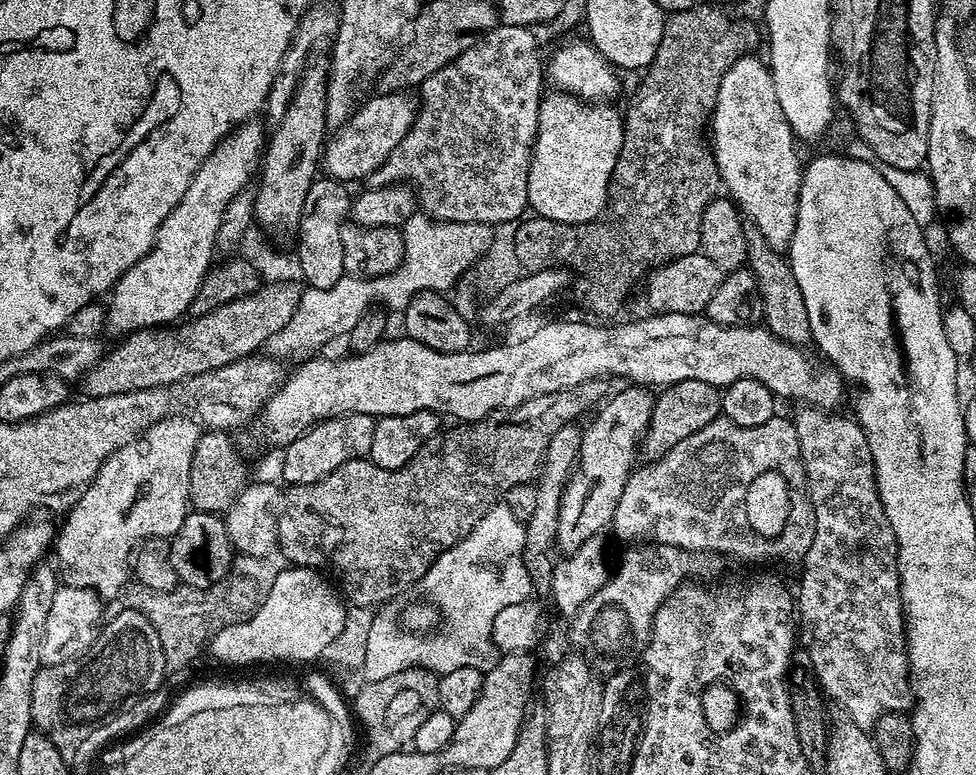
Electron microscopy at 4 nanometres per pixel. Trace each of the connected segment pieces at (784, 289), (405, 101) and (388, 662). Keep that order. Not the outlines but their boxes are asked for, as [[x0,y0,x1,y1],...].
[[744,223,812,346],[322,91,418,182],[365,502,534,680]]

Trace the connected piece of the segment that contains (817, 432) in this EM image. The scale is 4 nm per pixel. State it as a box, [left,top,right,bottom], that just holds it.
[794,406,914,730]

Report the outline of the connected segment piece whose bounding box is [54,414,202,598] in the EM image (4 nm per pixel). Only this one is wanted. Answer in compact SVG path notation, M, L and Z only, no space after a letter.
M180 414L173 415L171 418L161 420L159 424L150 426L141 436L137 436L132 443L119 448L114 454L106 460L100 467L98 474L92 479L92 483L81 493L76 503L67 511L64 525L59 525L54 541L54 556L56 552L55 563L62 569L62 580L64 584L69 584L75 588L88 588L92 592L96 592L101 598L109 598L108 596L116 596L124 588L128 576L130 580L130 569L134 564L134 553L139 549L145 540L162 540L172 537L178 530L178 526L182 526L182 522L188 517L190 511L190 462L194 458L194 446L198 446L198 438L202 431L199 423L193 422L191 419L183 420Z

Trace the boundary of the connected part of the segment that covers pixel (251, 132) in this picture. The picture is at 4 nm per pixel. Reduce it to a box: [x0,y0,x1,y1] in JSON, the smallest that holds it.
[106,118,266,334]

